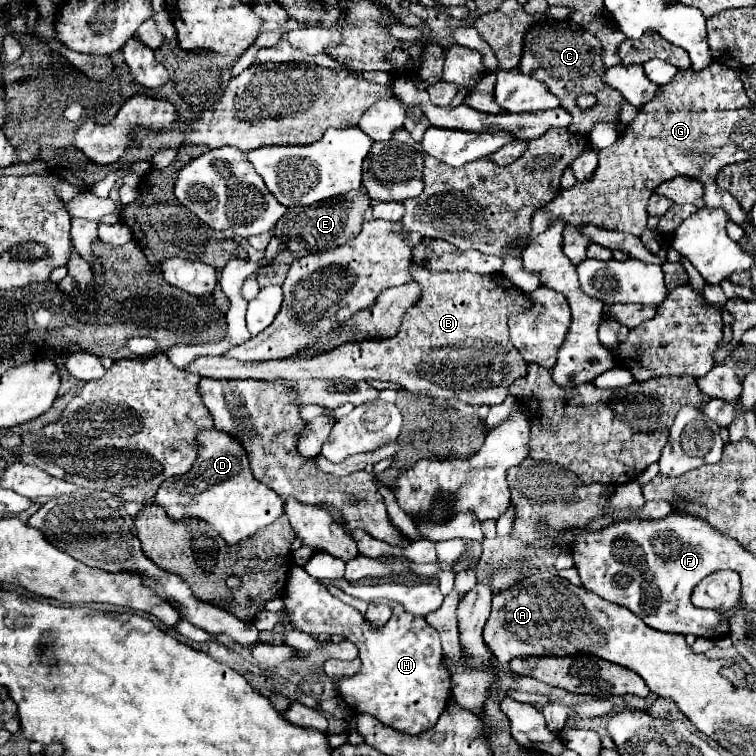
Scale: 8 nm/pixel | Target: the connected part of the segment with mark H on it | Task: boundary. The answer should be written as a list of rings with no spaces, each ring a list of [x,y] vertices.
[[[297,564],[289,568],[283,602],[283,612],[261,612],[255,618],[255,626],[259,630],[273,630],[279,622],[287,620],[301,632],[342,635],[357,644],[361,672],[347,678],[335,678],[341,698],[357,714],[371,714],[383,724],[407,734],[421,734],[437,724],[445,710],[445,676],[451,674],[443,662],[437,630],[431,628],[425,618],[405,612],[401,616],[391,616],[385,626],[373,628],[359,610],[331,596],[325,586]]]

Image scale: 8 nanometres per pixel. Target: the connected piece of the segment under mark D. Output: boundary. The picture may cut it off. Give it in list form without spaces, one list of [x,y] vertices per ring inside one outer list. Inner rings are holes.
[[[209,430],[199,436],[199,442],[201,442],[199,458],[193,464],[193,468],[189,470],[189,474],[181,476],[181,480],[165,480],[165,484],[161,484],[161,488],[157,490],[157,496],[153,496],[153,502],[157,506],[161,506],[171,520],[185,522],[185,520],[195,518],[195,520],[207,522],[209,526],[213,526],[219,532],[219,536],[227,544],[237,544],[237,542],[241,542],[241,538],[253,536],[259,528],[269,526],[273,520],[277,520],[283,514],[283,500],[279,498],[279,494],[275,494],[269,486],[261,484],[251,474],[245,450],[235,438],[231,438],[229,434],[219,432],[219,430]]]

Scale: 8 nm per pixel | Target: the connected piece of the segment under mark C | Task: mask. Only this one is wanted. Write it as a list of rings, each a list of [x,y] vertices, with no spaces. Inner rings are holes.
[[[541,20],[537,24],[529,26],[529,32],[525,32],[525,44],[523,44],[523,56],[519,64],[519,72],[525,72],[525,76],[535,76],[535,80],[541,80],[561,102],[561,106],[567,108],[573,116],[573,124],[569,124],[569,132],[589,134],[589,128],[597,124],[597,120],[607,122],[619,122],[621,104],[625,98],[621,92],[609,88],[601,76],[605,74],[603,56],[601,56],[601,42],[591,34],[585,32],[579,24],[561,20]],[[581,92],[589,92],[597,98],[597,104],[589,110],[581,110],[577,106],[577,96]]]

